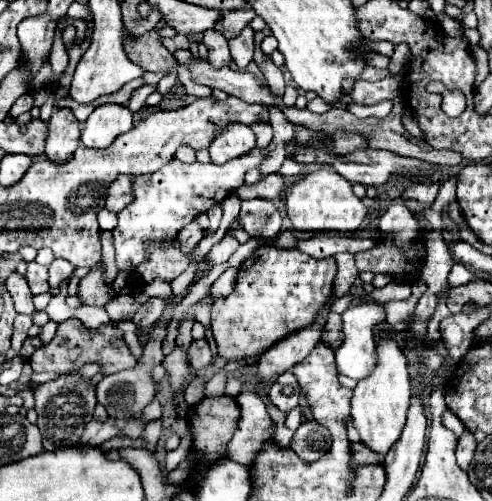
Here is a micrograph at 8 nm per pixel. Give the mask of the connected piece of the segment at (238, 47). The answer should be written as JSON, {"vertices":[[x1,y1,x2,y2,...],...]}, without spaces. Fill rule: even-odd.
{"vertices":[[245,26,243,32,229,40,229,50,231,50,231,58,233,62,239,66,239,68,247,68,249,62,253,60,253,50,255,50,255,44,253,44,253,38,255,38,255,32]]}

